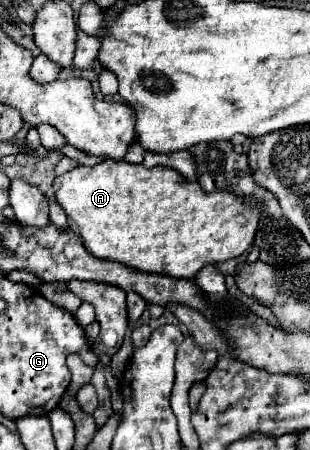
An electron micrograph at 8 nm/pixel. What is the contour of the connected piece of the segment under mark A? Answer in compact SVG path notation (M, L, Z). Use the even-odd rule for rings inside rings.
M106 159L98 165L92 165L92 167L76 167L60 177L56 177L54 181L54 189L56 189L56 199L60 203L60 207L66 211L66 215L76 223L78 227L78 233L80 237L84 239L84 245L86 249L98 257L98 259L110 259L110 261L118 261L118 263L124 263L128 267L134 267L138 271L144 271L144 273L160 273L160 275L168 275L168 277L178 277L178 279L192 279L204 265L212 265L212 263L222 263L222 261L228 261L228 259L234 259L234 257L240 257L242 253L248 251L248 247L254 243L254 237L256 237L256 229L258 229L258 219L262 215L262 205L248 205L246 199L242 197L234 197L230 195L230 191L212 191L212 193L206 193L202 191L202 187L198 185L198 181L184 181L182 175L170 167L152 167L152 169L146 169L142 165L130 165L126 161L114 161L114 159Z

